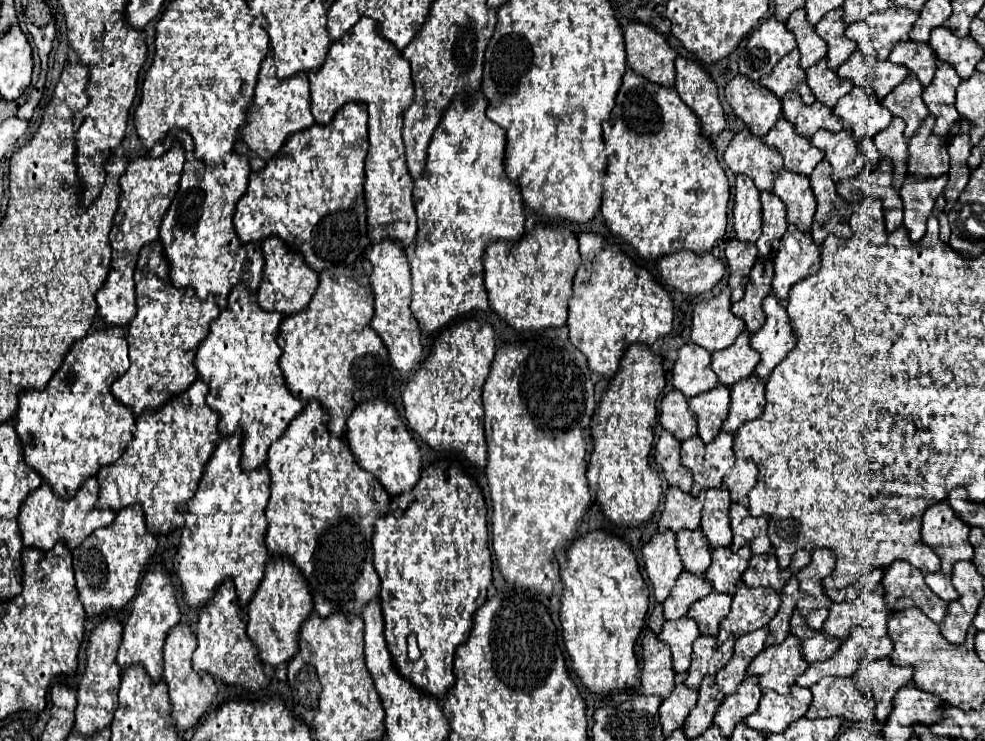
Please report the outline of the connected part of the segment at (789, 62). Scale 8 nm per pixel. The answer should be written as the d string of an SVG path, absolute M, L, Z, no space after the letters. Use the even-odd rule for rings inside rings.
M794 49L790 51L768 75L760 79L764 87L768 87L776 97L782 97L786 91L796 91L800 93L802 101L814 103L816 97L808 91L808 81L806 81L806 71L800 67L800 51Z

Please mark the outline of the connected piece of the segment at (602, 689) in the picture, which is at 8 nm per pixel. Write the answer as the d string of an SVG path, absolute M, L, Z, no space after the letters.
M592 531L580 535L568 551L558 553L558 563L564 585L560 623L574 673L592 695L606 697L626 691L640 673L636 641L648 611L648 587L630 545L602 531Z

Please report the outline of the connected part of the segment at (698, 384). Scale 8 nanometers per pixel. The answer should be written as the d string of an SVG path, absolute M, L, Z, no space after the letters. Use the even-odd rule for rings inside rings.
M696 343L682 345L672 369L672 383L686 397L694 397L716 387L718 379L710 367L710 353Z

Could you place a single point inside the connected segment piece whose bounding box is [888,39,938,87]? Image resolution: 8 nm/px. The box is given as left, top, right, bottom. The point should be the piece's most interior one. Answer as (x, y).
(918, 57)

